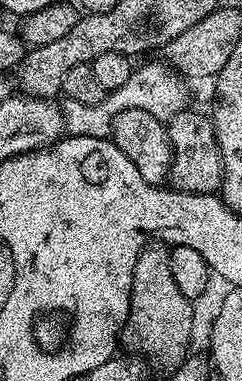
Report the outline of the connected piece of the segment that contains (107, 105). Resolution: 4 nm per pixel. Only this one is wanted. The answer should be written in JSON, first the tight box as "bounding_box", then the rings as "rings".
{"bounding_box":[62,62,186,138],"rings":[[[164,62],[136,66],[130,79],[117,89],[110,90],[97,104],[78,103],[69,98],[62,100],[62,113],[66,132],[73,137],[105,138],[112,134],[112,120],[121,111],[141,110],[150,112],[160,121],[168,122],[186,105],[186,82]]]}

